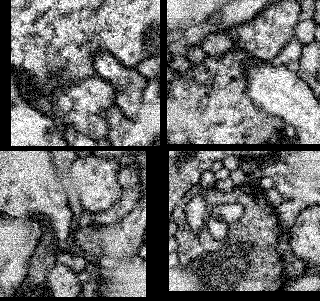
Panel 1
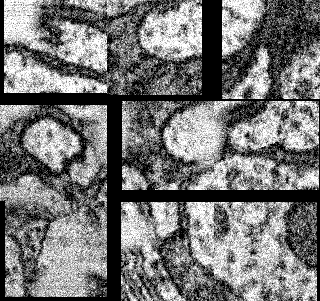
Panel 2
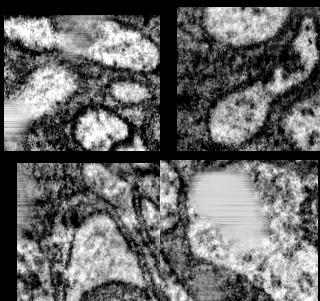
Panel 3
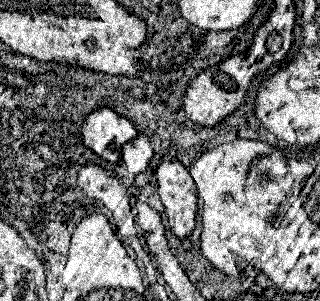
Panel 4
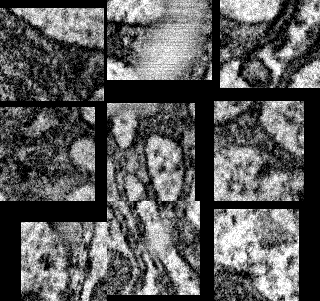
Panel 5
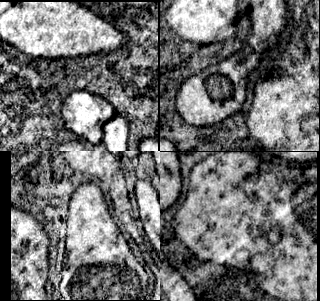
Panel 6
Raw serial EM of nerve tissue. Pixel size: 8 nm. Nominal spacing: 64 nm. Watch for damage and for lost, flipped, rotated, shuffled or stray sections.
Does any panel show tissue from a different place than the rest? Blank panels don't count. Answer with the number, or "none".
1

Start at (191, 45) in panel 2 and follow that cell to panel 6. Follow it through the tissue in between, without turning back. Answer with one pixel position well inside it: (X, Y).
(204, 12)

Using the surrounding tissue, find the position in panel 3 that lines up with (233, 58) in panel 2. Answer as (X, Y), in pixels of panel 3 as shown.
(284, 38)

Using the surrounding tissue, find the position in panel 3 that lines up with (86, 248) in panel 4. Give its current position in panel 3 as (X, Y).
(88, 242)

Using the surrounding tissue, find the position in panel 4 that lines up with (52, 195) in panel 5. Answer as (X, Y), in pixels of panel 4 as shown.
(59, 223)

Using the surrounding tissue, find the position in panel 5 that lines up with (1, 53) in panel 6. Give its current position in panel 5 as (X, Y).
(28, 42)

